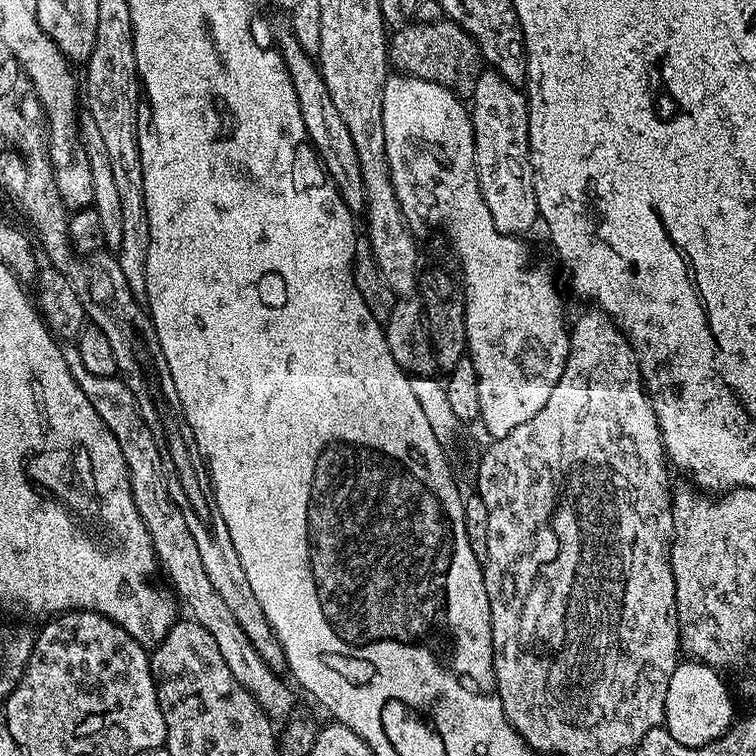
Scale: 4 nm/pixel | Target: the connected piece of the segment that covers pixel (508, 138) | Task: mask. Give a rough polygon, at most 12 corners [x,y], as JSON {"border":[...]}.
{"border":[[491,70],[470,97],[476,177],[500,232],[538,224],[528,98]]}

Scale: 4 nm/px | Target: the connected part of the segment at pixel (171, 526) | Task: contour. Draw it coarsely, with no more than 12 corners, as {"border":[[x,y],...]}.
{"border":[[61,352],[126,460],[156,559],[264,712],[296,696],[214,590],[129,387]]}

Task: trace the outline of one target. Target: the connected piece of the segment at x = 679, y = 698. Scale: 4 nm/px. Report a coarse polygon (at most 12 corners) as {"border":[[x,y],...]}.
{"border":[[677,663],[663,727],[701,748],[733,727],[734,696],[709,664]]}

